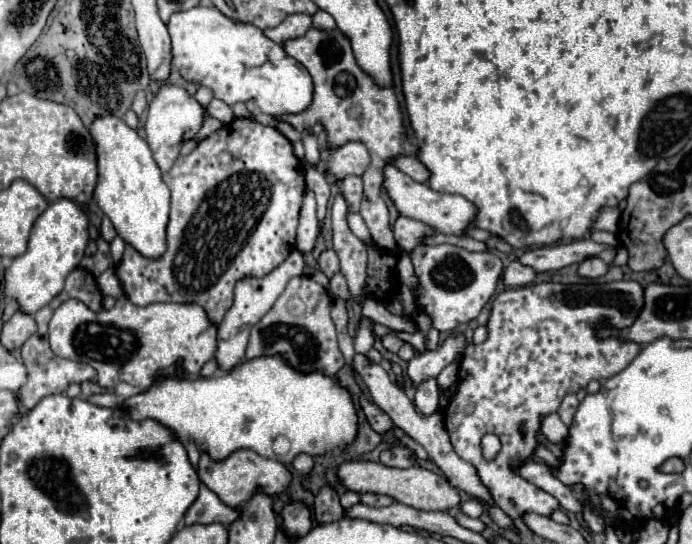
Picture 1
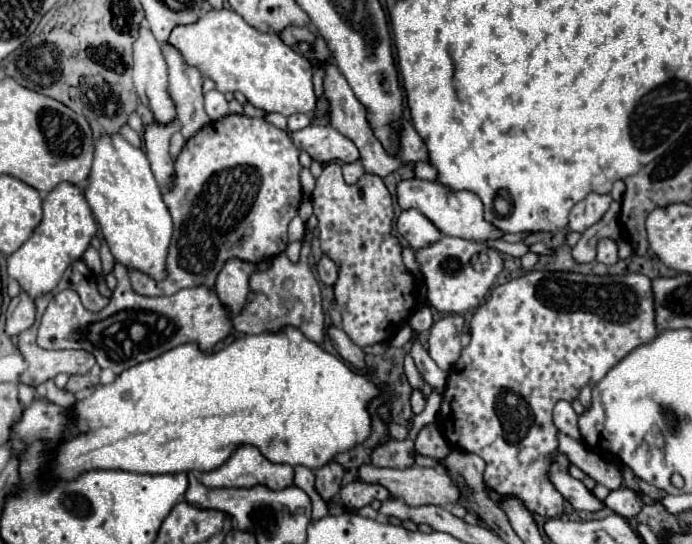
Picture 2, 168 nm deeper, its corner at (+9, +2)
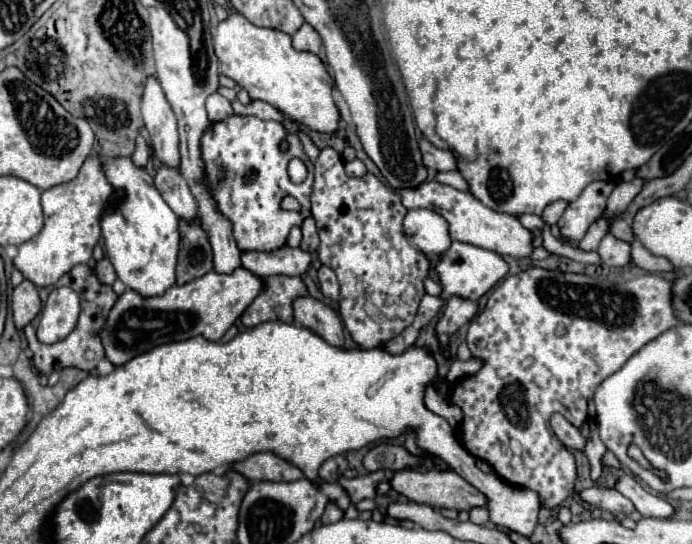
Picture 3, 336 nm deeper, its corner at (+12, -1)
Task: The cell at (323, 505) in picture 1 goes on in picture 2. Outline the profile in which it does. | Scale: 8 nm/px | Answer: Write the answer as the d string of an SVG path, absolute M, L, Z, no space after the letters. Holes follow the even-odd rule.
M331 460L329 464L325 464L323 468L319 468L315 472L317 476L317 482L315 482L315 488L317 492L323 496L325 502L329 502L331 498L337 496L339 492L339 484L341 484L341 478L343 478L343 466L337 464L335 460Z

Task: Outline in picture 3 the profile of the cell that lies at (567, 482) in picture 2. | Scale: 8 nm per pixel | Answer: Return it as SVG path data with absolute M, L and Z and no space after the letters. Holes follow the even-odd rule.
M590 487L580 491L580 499L592 507L598 509L606 509L612 513L620 513L620 515L630 515L634 513L634 505L630 499L626 499L624 495L620 495L616 489L602 489L602 487Z

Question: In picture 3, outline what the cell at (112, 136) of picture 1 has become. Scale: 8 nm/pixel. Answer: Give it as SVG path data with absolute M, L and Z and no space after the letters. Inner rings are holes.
M112 157L112 159L104 161L104 175L106 175L108 183L114 187L114 191L124 191L122 197L118 197L116 193L110 197L110 207L102 213L102 219L100 219L106 255L108 255L110 263L114 265L118 277L124 281L124 285L128 289L134 289L144 297L162 295L168 287L172 287L176 283L174 269L176 269L176 255L178 255L178 241L180 241L178 217L166 205L166 201L160 197L156 187L152 187L154 183L152 183L152 177L148 175L148 171L144 167L136 167L130 157Z

